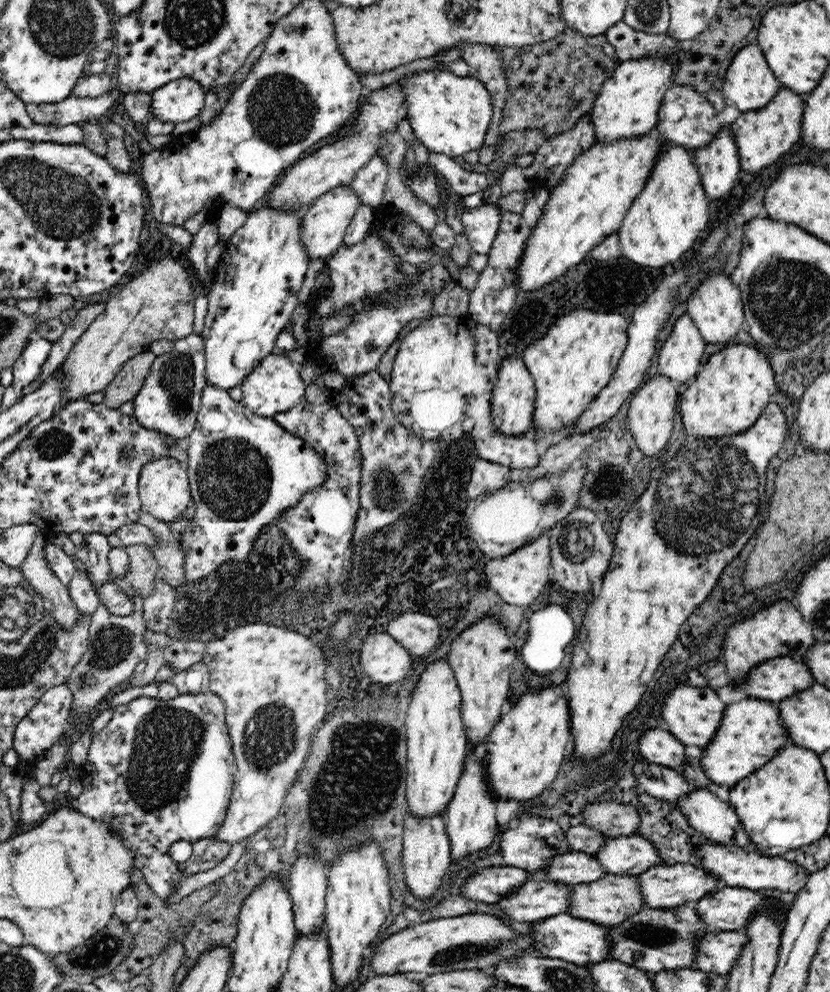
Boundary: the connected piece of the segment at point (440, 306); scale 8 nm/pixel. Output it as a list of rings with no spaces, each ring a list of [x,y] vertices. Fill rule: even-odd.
[[[451,280],[440,293],[432,299],[430,316],[465,316],[469,312],[469,294],[459,283]]]

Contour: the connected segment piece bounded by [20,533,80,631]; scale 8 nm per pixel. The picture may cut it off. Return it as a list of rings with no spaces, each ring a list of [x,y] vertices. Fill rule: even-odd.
[[[40,533],[20,569],[25,580],[33,586],[35,596],[46,604],[58,626],[64,631],[71,631],[79,623],[80,614],[69,595],[69,588],[52,573],[44,559],[44,546],[49,542],[50,538]]]

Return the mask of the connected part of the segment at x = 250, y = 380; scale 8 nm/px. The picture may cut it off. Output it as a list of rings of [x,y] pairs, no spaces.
[[[272,352],[242,382],[242,403],[252,412],[270,418],[280,411],[287,411],[305,398],[306,383],[297,367],[283,352]]]

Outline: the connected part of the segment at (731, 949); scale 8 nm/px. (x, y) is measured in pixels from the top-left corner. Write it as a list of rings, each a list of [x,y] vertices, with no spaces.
[[[712,929],[697,940],[694,967],[704,972],[729,976],[748,941],[745,931]]]

